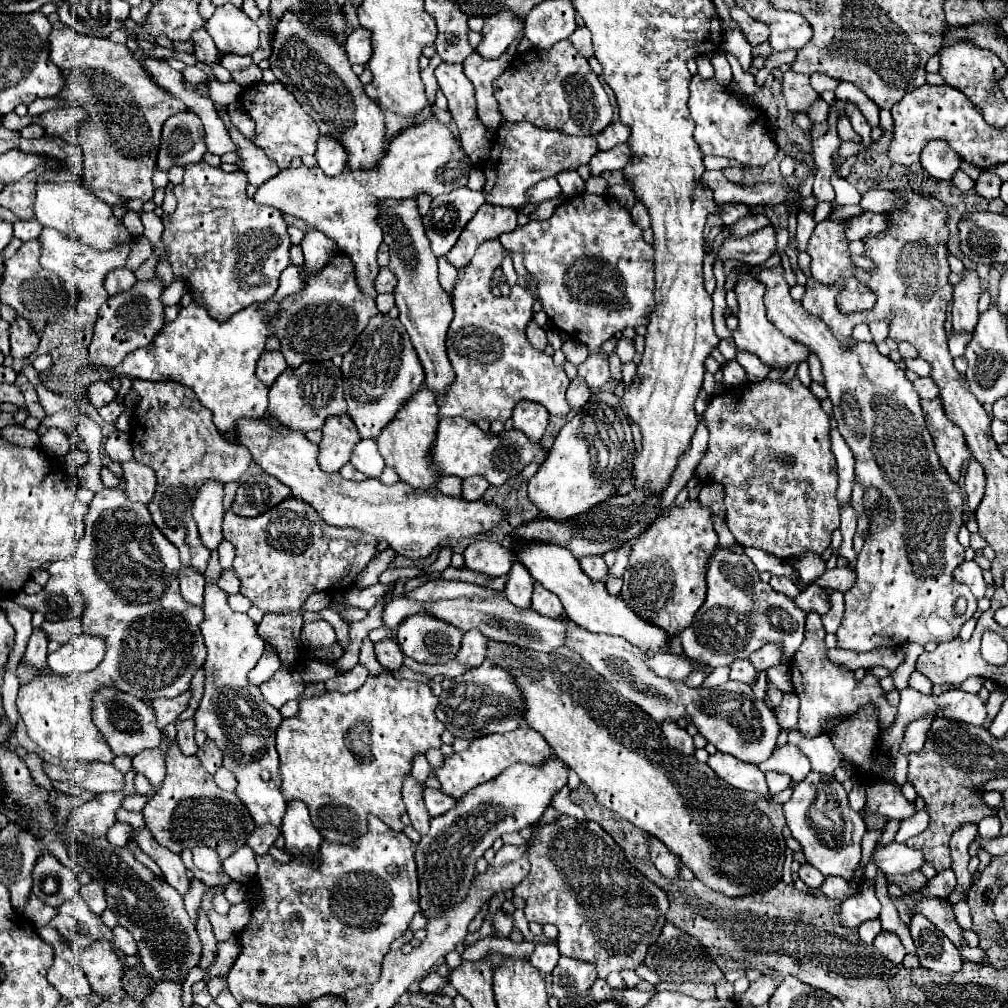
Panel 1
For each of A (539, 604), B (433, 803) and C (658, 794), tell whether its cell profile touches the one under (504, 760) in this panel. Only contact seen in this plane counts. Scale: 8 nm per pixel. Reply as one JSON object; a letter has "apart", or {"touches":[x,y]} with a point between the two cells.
{"A":"apart","B":{"touches":[447,795]},"C":{"touches":[542,735]}}

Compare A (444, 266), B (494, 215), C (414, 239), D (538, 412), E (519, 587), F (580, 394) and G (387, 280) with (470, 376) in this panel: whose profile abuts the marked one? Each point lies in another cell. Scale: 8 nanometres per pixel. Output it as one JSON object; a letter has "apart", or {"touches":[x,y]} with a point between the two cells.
{"A":{"touches":[454,282]},"B":{"touches":[476,250]},"C":{"touches":[445,346]},"D":{"touches":[532,401]},"E":"apart","F":{"touches":[566,396]},"G":"apart"}

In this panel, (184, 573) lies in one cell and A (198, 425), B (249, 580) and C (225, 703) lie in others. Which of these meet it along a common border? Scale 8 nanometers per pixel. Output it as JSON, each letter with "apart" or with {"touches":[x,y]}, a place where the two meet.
{"A":{"touches":[193,566]},"B":"apart","C":{"touches":[203,593]}}

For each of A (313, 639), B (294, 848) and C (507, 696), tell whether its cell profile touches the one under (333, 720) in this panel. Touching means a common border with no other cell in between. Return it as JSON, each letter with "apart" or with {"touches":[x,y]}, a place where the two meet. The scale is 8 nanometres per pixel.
{"A":"apart","B":{"touches":[309,816]},"C":{"touches":[436,716]}}

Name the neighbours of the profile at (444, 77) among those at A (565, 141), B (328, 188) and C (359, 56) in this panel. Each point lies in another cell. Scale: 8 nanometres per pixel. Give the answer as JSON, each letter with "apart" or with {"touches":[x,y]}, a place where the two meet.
{"A":{"touches":[489,153]},"B":{"touches":[467,154]},"C":"apart"}

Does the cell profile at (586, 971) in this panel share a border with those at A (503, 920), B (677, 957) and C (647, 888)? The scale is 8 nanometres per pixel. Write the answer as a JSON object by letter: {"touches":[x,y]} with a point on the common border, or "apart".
{"A":"apart","B":"apart","C":{"touches":[583,962]}}

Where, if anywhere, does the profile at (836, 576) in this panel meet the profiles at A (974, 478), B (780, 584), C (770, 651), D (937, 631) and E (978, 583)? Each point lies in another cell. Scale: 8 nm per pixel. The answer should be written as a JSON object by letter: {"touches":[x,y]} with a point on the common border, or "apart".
{"A":"apart","B":"apart","C":"apart","D":{"touches":[854,582]},"E":"apart"}

